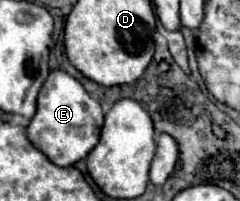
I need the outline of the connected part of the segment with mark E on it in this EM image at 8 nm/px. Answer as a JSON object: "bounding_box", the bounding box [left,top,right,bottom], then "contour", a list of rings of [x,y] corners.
{"bounding_box":[28,69,104,167],"contour":[[[62,69],[50,71],[38,95],[38,111],[28,125],[28,139],[36,149],[40,149],[52,163],[60,167],[70,167],[84,159],[98,143],[100,129],[104,125],[104,113],[96,99],[92,99],[86,89]]]}

